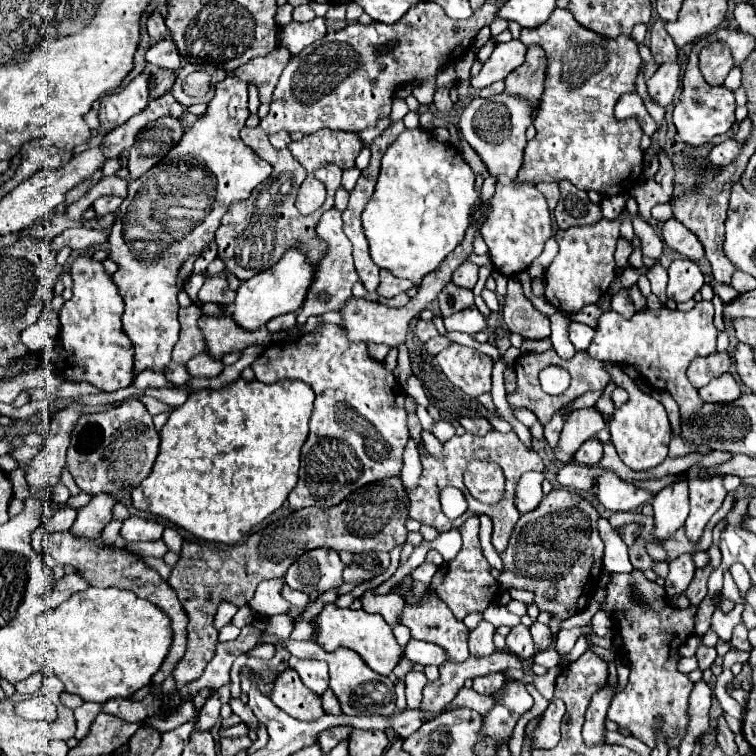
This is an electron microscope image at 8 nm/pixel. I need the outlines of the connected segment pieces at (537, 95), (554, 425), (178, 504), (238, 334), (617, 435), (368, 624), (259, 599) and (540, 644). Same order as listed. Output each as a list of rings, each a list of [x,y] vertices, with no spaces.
[[[529,46],[525,62],[505,78],[505,94],[523,96],[533,108],[539,106],[545,82],[545,52],[539,46]]]
[[[569,406],[559,408],[559,410],[555,412],[555,416],[553,416],[547,424],[543,424],[545,440],[549,442],[549,446],[551,446],[551,448],[555,446],[555,442],[559,442],[559,432],[561,432],[561,428],[563,428],[563,414],[565,414],[567,410],[569,410]]]
[[[235,380],[233,384],[227,384],[219,390],[199,390],[189,394],[187,402],[179,408],[175,408],[167,420],[167,424],[161,428],[161,446],[159,446],[159,456],[155,460],[155,468],[151,472],[151,476],[147,476],[147,480],[143,480],[143,484],[139,484],[137,488],[133,488],[133,506],[137,510],[145,510],[151,514],[157,514],[165,520],[171,520],[173,524],[177,524],[179,528],[203,538],[203,540],[211,540],[211,542],[221,542],[221,544],[237,544],[239,540],[243,540],[243,536],[261,520],[265,520],[269,514],[273,514],[277,508],[283,506],[283,502],[287,500],[289,492],[295,488],[297,484],[297,474],[299,474],[299,466],[301,466],[301,446],[307,440],[309,434],[309,418],[313,412],[313,390],[311,386],[307,386],[305,382],[299,380],[279,380],[275,384],[263,384],[259,380]]]
[[[229,314],[201,316],[199,326],[205,336],[207,352],[215,360],[221,360],[225,352],[239,352],[251,344],[263,344],[269,336],[265,326],[257,328],[255,332],[243,332],[243,328],[239,328],[239,324],[235,324]]]
[[[603,362],[603,368],[607,368],[607,374],[617,386],[625,388],[629,394],[629,400],[615,410],[609,422],[611,442],[617,448],[619,458],[631,468],[631,470],[649,470],[655,468],[668,456],[668,445],[671,440],[672,428],[667,418],[667,412],[659,400],[655,400],[649,394],[643,394],[635,382],[629,378],[619,365],[611,362]]]
[[[327,604],[323,608],[323,612],[317,614],[313,624],[317,626],[315,642],[319,646],[323,646],[327,652],[331,652],[339,646],[351,648],[365,660],[365,664],[371,670],[375,670],[381,676],[389,676],[393,672],[393,668],[399,664],[399,660],[403,658],[403,648],[397,644],[391,626],[379,614],[367,614],[365,610],[337,608],[333,604]]]
[[[273,578],[265,580],[257,586],[255,596],[247,602],[249,608],[261,616],[261,618],[271,618],[275,614],[287,614],[291,610],[291,604],[281,596],[285,580],[283,578]]]
[[[535,622],[531,626],[531,636],[533,636],[533,642],[537,646],[537,650],[545,650],[553,644],[553,634],[549,630],[547,624],[541,624],[541,622]]]

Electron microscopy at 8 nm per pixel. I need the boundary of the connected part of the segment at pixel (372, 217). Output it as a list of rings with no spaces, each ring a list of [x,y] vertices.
[[[421,128],[405,130],[391,148],[387,148],[381,160],[381,174],[375,184],[375,192],[361,214],[371,260],[393,276],[407,278],[419,286],[423,276],[433,272],[445,256],[461,244],[465,230],[469,228],[469,214],[479,206],[479,196],[481,194],[475,190],[475,174],[453,144],[437,142],[431,132]]]

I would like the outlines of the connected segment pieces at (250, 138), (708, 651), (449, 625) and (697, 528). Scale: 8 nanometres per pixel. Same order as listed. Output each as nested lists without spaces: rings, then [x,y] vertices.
[[[245,126],[241,132],[241,140],[247,146],[251,146],[259,158],[269,158],[269,164],[273,166],[273,174],[259,188],[255,188],[255,192],[251,192],[251,196],[245,202],[231,204],[231,208],[223,216],[223,224],[217,228],[215,242],[219,246],[219,258],[225,262],[225,268],[231,274],[235,274],[239,280],[249,280],[257,272],[263,272],[271,268],[273,264],[277,264],[279,258],[285,254],[285,250],[293,244],[301,244],[309,260],[319,262],[327,254],[327,242],[319,238],[319,234],[315,232],[315,226],[321,214],[333,208],[333,196],[335,196],[335,190],[341,186],[343,170],[335,168],[335,164],[327,164],[327,168],[321,168],[315,172],[315,176],[327,186],[327,202],[317,212],[303,216],[295,208],[295,196],[301,182],[307,176],[305,168],[291,156],[287,148],[281,148],[281,150],[273,148],[269,144],[267,134],[259,126],[255,128]]]
[[[701,646],[697,650],[695,657],[698,662],[698,667],[701,671],[709,669],[714,663],[717,652],[713,647]]]
[[[413,580],[411,582],[411,594],[413,594],[415,602],[409,602],[409,600],[405,600],[407,596],[399,590],[399,586],[401,586],[401,582],[395,582],[393,588],[391,588],[391,592],[399,594],[403,598],[403,602],[405,602],[405,608],[399,614],[399,622],[405,624],[411,630],[411,638],[413,640],[425,640],[425,642],[439,644],[447,652],[447,656],[449,656],[451,662],[463,662],[463,660],[467,660],[469,658],[469,650],[467,650],[469,628],[463,622],[455,620],[455,616],[451,614],[451,610],[447,608],[447,604],[443,604],[443,600],[435,594],[435,590],[429,584]]]
[[[693,466],[689,468],[689,502],[691,502],[691,512],[685,522],[685,534],[687,538],[697,544],[703,536],[703,528],[711,520],[711,516],[721,508],[723,498],[727,496],[727,490],[723,488],[721,478],[711,478],[703,480],[701,472],[705,470],[703,466]]]

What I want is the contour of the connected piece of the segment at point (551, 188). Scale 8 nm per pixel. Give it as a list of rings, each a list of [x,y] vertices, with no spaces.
[[[551,182],[551,184],[539,184],[539,190],[545,194],[547,204],[549,204],[549,208],[553,210],[553,208],[557,206],[557,200],[559,200],[559,184],[557,184],[557,182]]]

